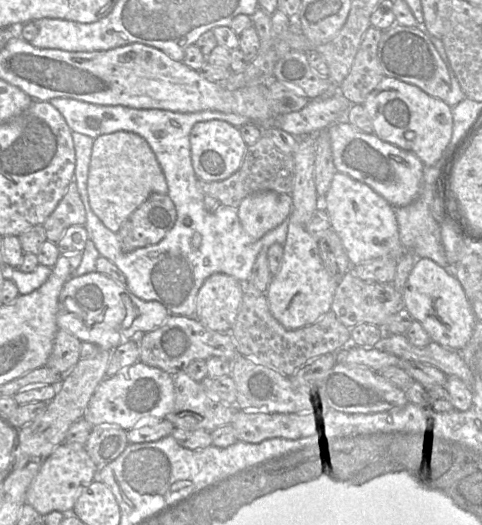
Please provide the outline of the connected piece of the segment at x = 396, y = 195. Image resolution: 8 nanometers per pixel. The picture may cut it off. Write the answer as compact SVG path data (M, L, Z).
M335 122L328 127L328 132L331 138L333 162L338 172L367 184L394 208L409 205L417 198L422 187L424 164L415 154L381 140L374 133L361 132L349 122Z

